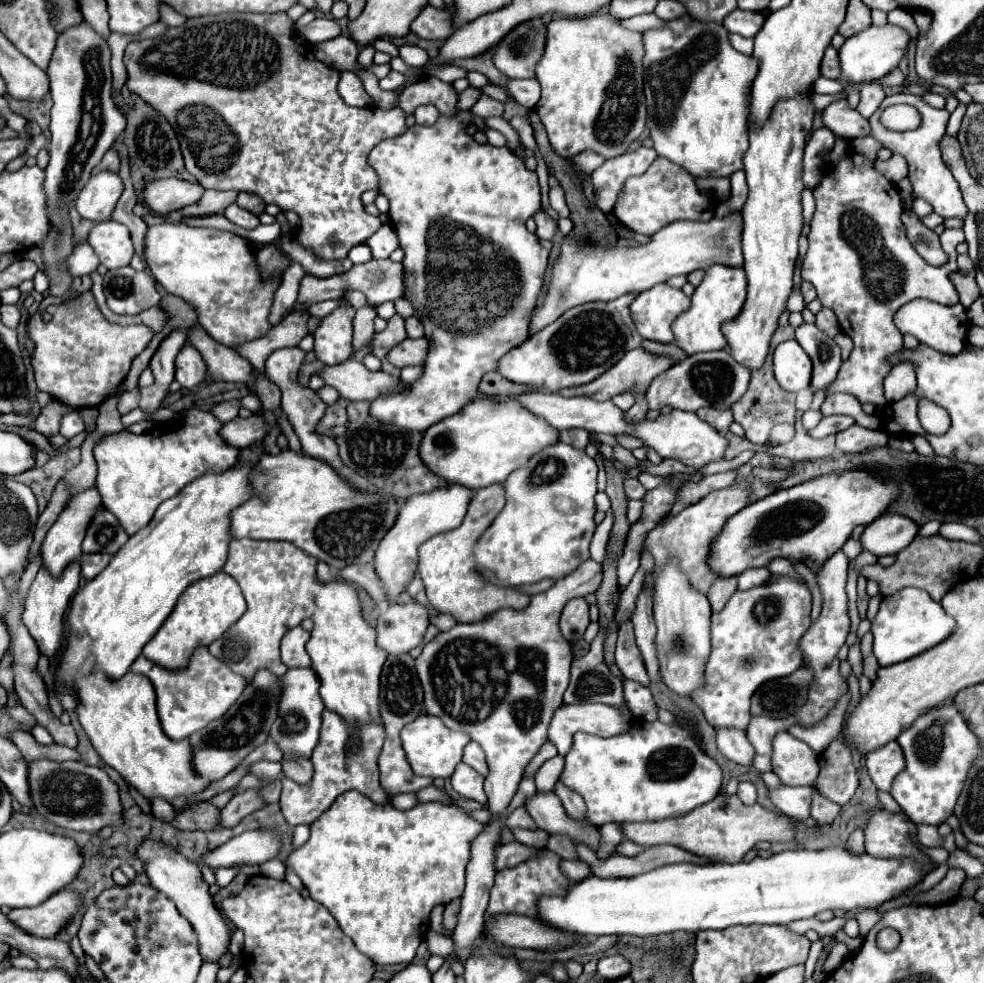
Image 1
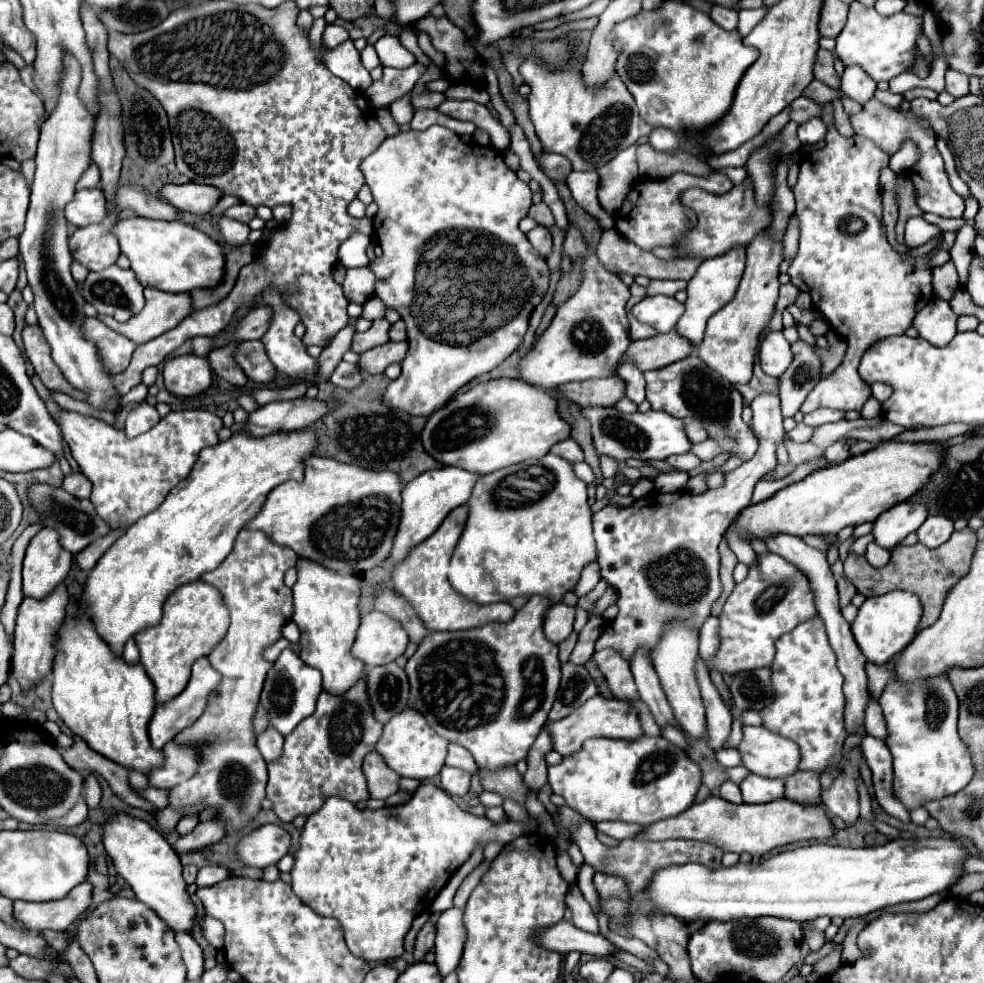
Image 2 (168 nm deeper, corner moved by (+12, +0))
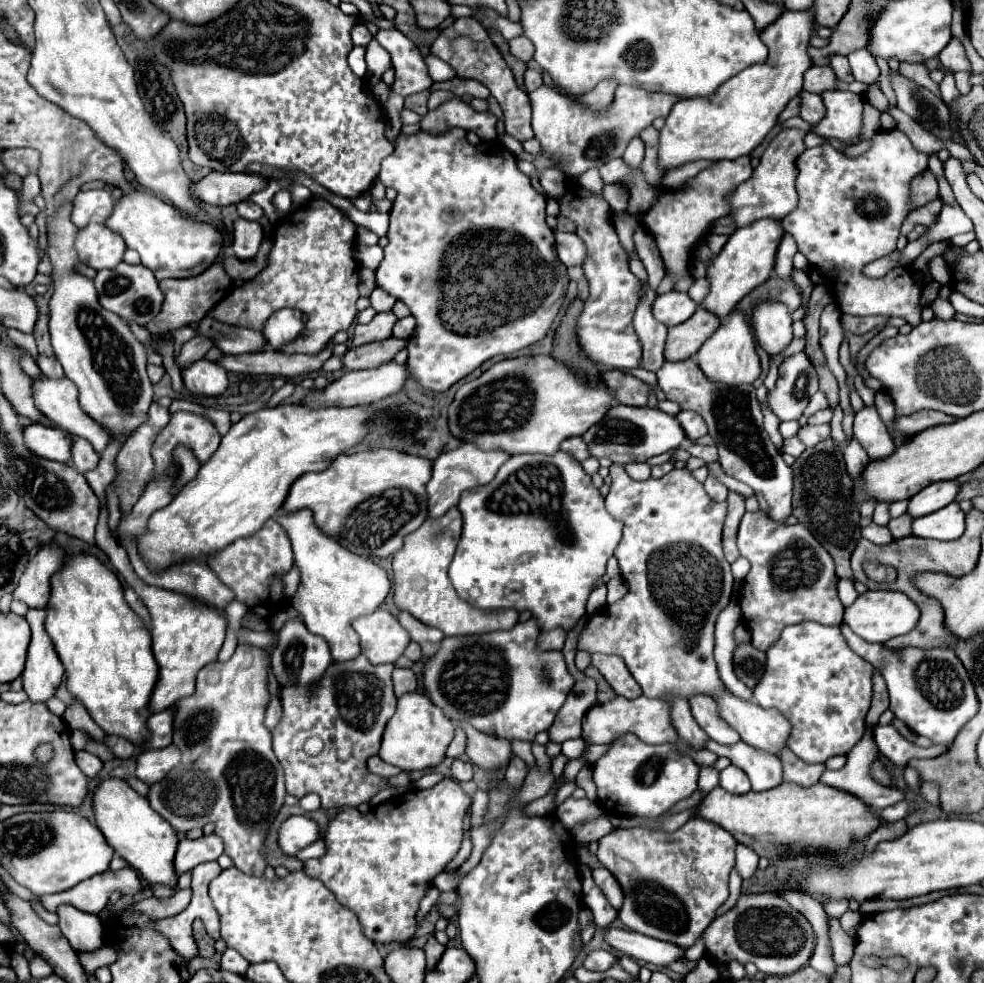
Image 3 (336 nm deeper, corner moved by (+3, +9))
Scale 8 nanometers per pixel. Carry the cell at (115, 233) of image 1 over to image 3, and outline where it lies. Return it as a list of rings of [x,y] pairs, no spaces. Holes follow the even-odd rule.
[[[89,223],[79,229],[75,239],[75,249],[79,253],[79,261],[93,269],[113,269],[127,249],[121,235],[111,231],[107,225]]]

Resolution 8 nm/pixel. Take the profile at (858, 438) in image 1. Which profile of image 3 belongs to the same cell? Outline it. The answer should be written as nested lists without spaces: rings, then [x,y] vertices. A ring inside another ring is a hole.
[[[855,437],[843,449],[843,455],[845,455],[845,465],[847,465],[847,471],[849,471],[851,477],[857,477],[861,473],[861,469],[865,467],[865,463],[869,461],[865,449],[861,447],[861,443]]]

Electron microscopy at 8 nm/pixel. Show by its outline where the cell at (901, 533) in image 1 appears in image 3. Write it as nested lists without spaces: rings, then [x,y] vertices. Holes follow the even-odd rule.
[[[939,481],[939,483],[933,483],[925,489],[921,489],[917,495],[913,495],[909,499],[909,507],[907,507],[907,513],[917,519],[917,517],[923,517],[923,515],[929,515],[933,511],[939,511],[941,507],[949,505],[955,495],[959,493],[959,485],[955,481]]]

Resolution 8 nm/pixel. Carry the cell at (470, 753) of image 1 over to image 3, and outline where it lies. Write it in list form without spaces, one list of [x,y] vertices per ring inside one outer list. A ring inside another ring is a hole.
[[[457,727],[455,737],[453,737],[451,745],[447,747],[447,757],[457,759],[457,757],[465,755],[465,745],[467,745],[467,735],[465,735],[465,731],[463,731],[463,729],[459,729],[459,727]]]

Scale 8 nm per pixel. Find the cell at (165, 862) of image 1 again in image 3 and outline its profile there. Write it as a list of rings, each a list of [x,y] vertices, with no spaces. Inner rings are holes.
[[[105,779],[93,795],[95,823],[105,835],[107,843],[133,867],[141,879],[149,885],[165,885],[171,889],[179,889],[177,873],[173,867],[175,851],[177,851],[177,833],[175,829],[151,809],[149,801],[135,793],[127,781],[123,779]]]

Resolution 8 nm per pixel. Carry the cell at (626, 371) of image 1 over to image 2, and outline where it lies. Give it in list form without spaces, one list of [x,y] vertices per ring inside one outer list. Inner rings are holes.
[[[670,330],[666,334],[658,334],[652,338],[632,342],[624,358],[626,360],[632,358],[632,362],[642,372],[646,372],[646,370],[658,370],[676,360],[682,360],[688,354],[692,354],[692,350],[694,350],[692,342],[682,338],[676,330]]]

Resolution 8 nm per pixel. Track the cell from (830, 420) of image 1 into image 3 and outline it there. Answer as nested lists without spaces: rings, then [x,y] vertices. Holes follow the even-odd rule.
[[[797,435],[783,441],[783,453],[789,453],[789,455],[797,457],[801,451],[803,451],[803,443],[801,443],[801,439]]]

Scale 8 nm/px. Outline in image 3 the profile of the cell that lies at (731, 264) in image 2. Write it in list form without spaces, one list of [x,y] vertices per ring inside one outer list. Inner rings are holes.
[[[757,221],[757,225],[749,225],[749,229],[737,229],[733,235],[729,235],[729,241],[721,249],[721,253],[707,267],[709,293],[699,307],[707,309],[719,319],[725,319],[749,291],[771,277],[781,235],[783,227],[773,225],[773,221]]]

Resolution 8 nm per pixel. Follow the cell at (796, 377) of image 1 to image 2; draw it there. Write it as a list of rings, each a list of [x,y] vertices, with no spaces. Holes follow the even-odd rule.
[[[768,332],[758,348],[758,360],[768,376],[778,378],[792,362],[792,350],[782,332]]]

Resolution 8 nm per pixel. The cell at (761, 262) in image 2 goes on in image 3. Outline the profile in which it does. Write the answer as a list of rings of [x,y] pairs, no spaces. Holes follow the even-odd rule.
[[[735,309],[727,319],[723,319],[719,329],[697,351],[697,363],[701,365],[707,377],[713,377],[713,381],[725,381],[727,385],[753,383],[761,375],[761,365],[755,349],[753,329],[749,325],[747,315]]]

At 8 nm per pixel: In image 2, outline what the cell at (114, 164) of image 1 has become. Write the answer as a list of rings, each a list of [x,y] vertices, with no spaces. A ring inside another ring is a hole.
[[[90,164],[90,168],[82,174],[82,178],[78,180],[76,184],[76,190],[82,190],[82,188],[96,188],[100,186],[100,172],[98,172],[98,166],[96,164]]]

